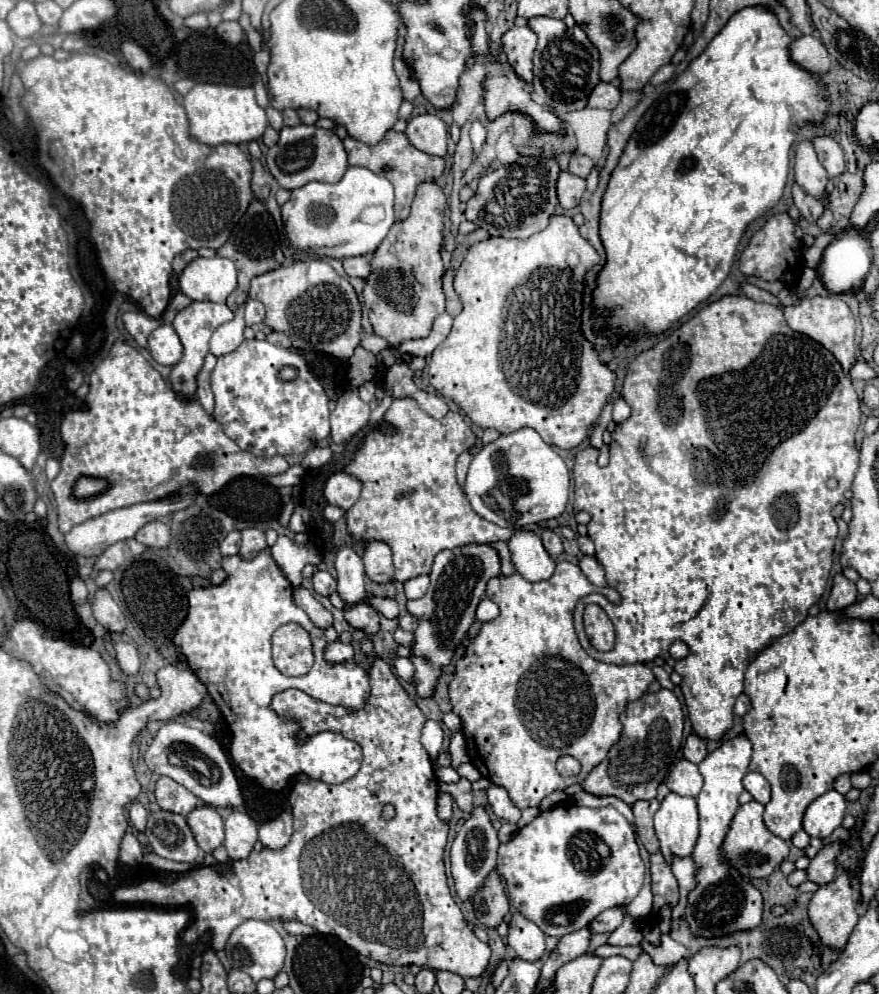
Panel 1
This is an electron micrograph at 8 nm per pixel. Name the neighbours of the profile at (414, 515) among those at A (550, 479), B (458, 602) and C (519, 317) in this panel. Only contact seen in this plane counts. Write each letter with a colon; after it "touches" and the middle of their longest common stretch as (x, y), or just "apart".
A: touches (482, 516)
B: touches (453, 548)
C: touches (464, 417)

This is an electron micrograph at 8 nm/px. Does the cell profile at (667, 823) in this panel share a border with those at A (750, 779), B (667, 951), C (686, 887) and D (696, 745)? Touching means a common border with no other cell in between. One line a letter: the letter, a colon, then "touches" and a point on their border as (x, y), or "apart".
A: apart
B: apart
C: touches (679, 856)
D: apart

